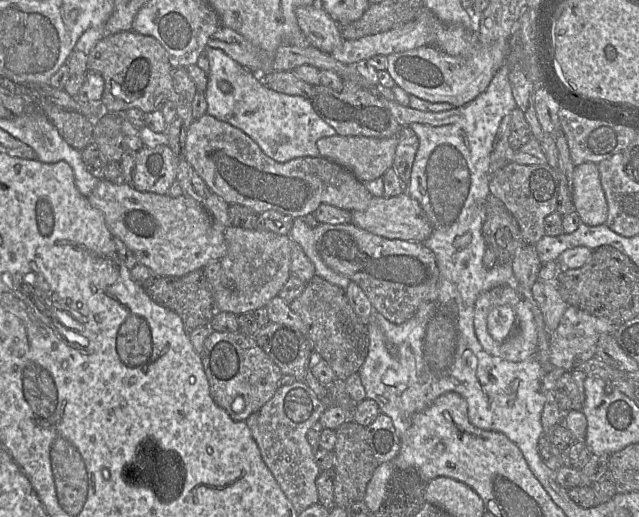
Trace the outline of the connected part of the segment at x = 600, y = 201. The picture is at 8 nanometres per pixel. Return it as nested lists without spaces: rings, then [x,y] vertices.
[[[585,162],[575,166],[572,202],[582,223],[588,226],[605,224],[608,204],[596,163]]]

